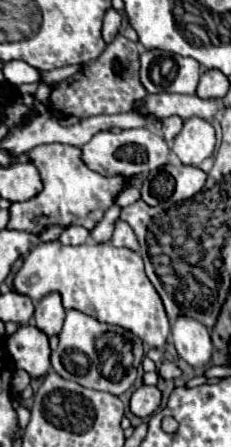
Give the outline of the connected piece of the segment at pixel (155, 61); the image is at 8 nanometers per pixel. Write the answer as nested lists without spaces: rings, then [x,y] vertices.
[[[149,49],[139,55],[139,79],[147,93],[195,93],[201,65],[191,57]]]

